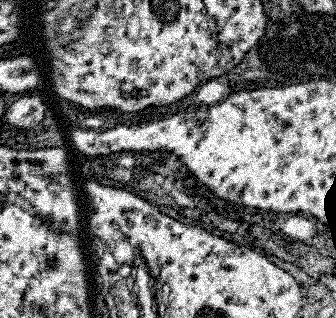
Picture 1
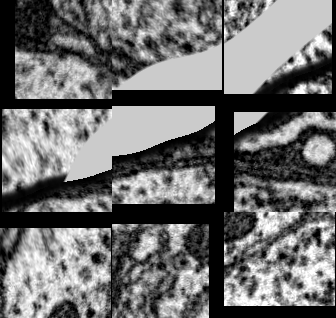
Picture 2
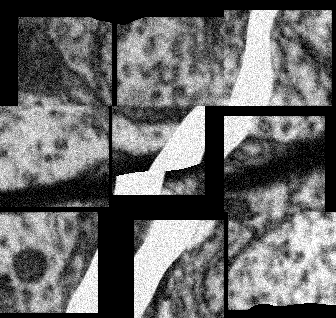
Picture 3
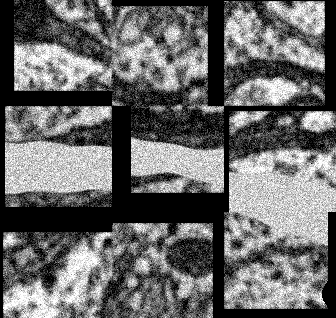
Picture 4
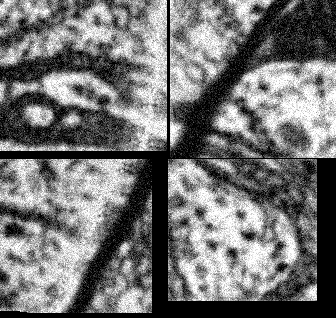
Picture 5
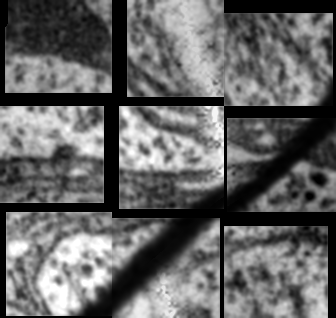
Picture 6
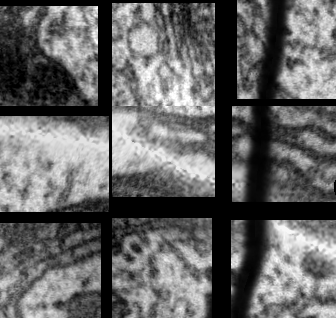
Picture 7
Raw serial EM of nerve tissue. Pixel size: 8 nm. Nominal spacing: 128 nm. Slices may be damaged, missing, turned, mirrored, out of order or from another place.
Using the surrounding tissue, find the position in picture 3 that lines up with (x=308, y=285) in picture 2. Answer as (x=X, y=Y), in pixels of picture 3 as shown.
(x=313, y=263)

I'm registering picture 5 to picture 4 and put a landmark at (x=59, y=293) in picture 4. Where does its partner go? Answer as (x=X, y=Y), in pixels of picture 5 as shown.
(x=224, y=210)

